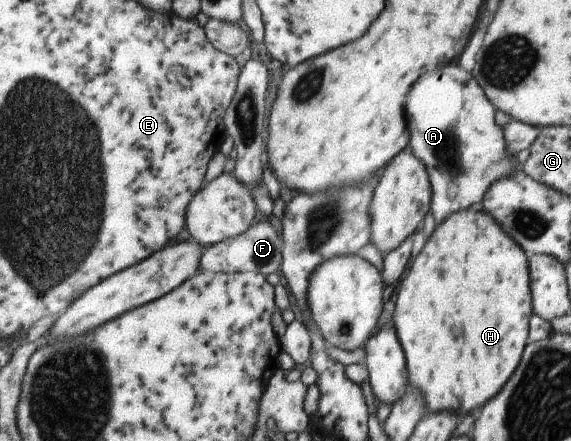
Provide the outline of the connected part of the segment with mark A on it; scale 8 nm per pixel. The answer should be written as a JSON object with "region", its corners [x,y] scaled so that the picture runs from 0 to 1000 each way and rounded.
{"region":[[[778,150],[778,154],[767,154],[764,163],[753,163],[753,168],[739,172],[739,181],[732,181],[732,190],[725,190],[725,209],[718,209],[718,236],[715,236],[715,274],[720,299],[718,327],[722,345],[746,374],[755,404],[755,420],[758,426],[755,483],[760,490],[764,508],[769,510],[772,503],[778,503],[781,494],[788,494],[788,485],[795,485],[795,481],[802,481],[802,476],[818,474],[820,467],[827,467],[827,463],[844,460],[851,438],[865,415],[879,406],[888,406],[897,392],[911,381],[911,372],[907,372],[898,349],[891,342],[884,290],[877,281],[872,281],[870,268],[867,265],[870,252],[872,245],[863,229],[856,224],[856,218],[849,211],[849,202],[837,186],[837,179],[827,172],[823,163],[816,163],[813,154],[806,154],[806,150]]]}

